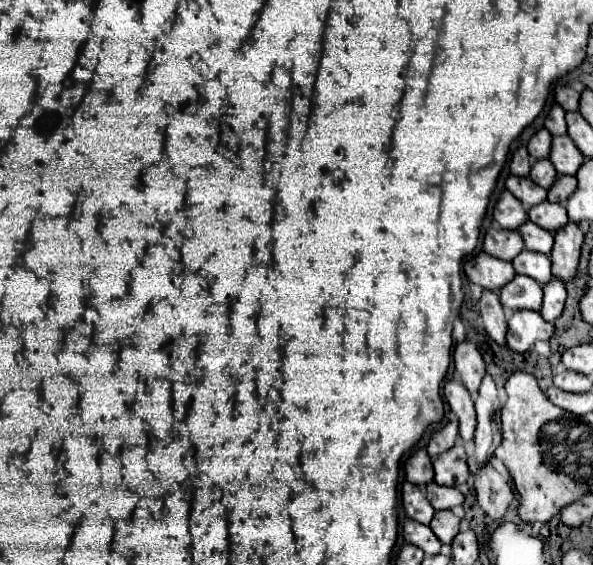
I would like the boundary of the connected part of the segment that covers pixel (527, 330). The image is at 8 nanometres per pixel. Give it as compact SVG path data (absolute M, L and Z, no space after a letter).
M518 311L508 321L506 345L518 353L528 351L536 341L548 341L554 333L554 325L544 323L544 319L534 311Z

